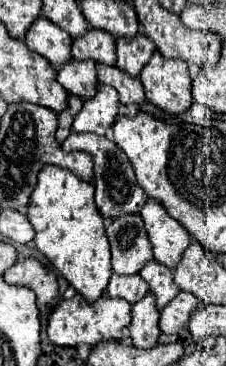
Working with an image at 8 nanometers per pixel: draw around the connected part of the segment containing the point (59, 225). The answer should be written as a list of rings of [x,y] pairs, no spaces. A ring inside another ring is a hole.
[[[45,166],[39,172],[39,182],[35,186],[35,192],[29,202],[27,218],[35,228],[35,248],[61,272],[61,276],[75,288],[77,294],[81,294],[89,304],[93,304],[97,298],[103,296],[109,278],[111,278],[111,258],[109,258],[109,242],[105,236],[105,220],[99,214],[95,200],[93,200],[93,184],[87,184],[83,180],[77,180],[73,172],[57,166]]]

